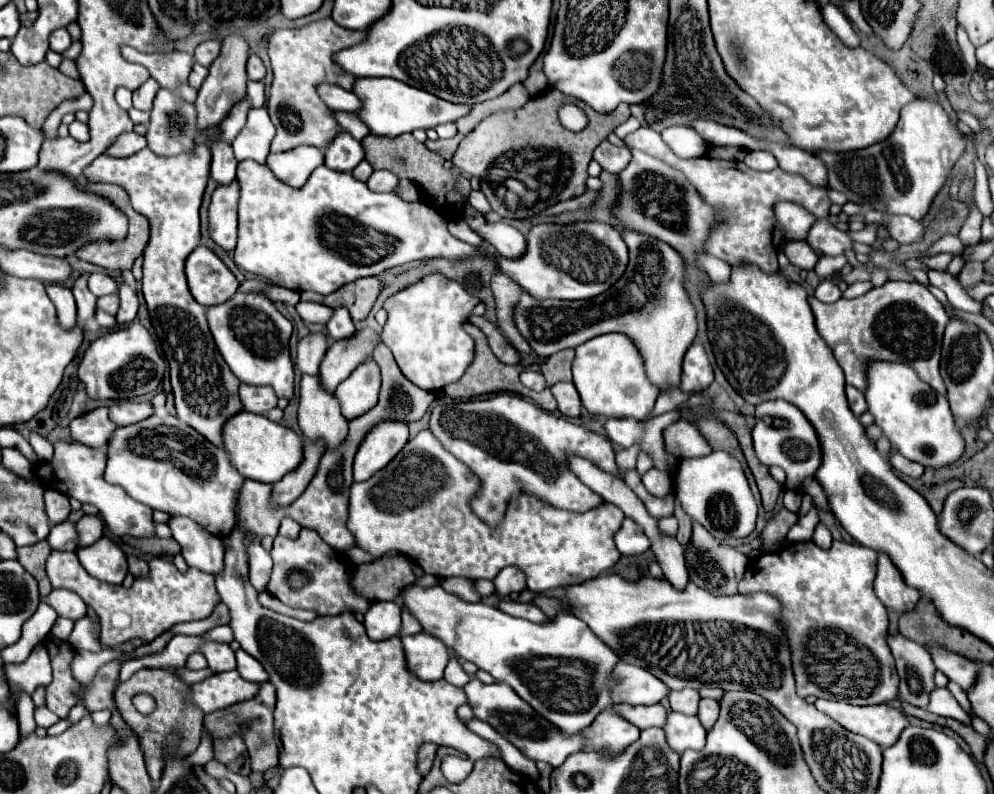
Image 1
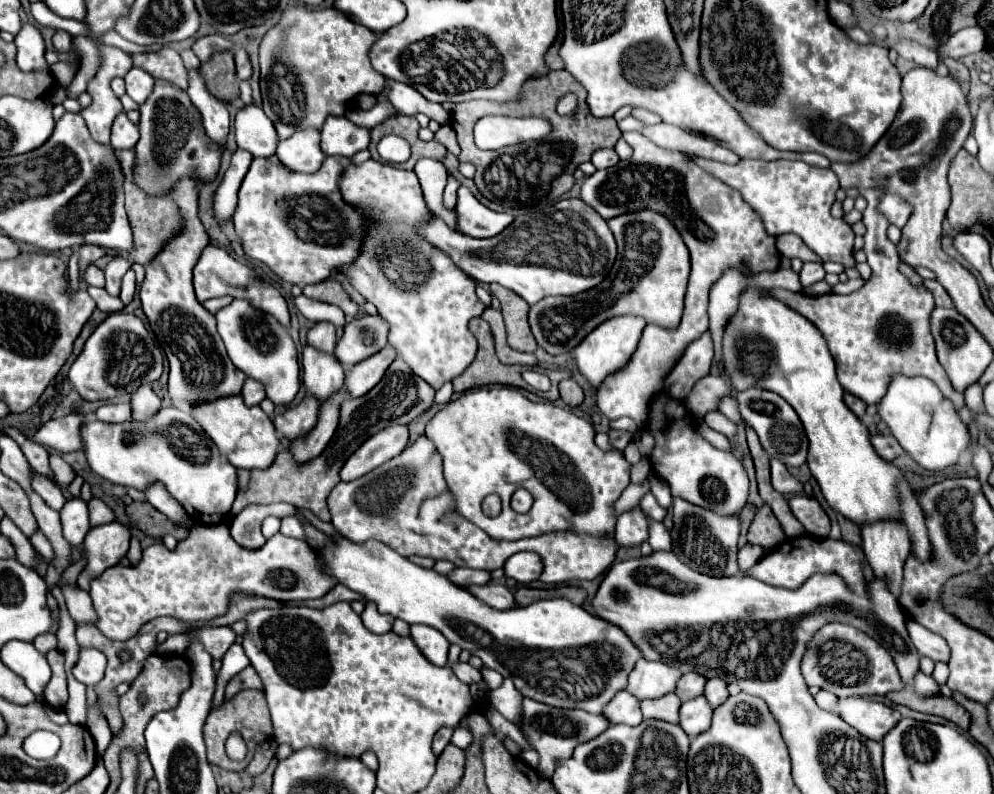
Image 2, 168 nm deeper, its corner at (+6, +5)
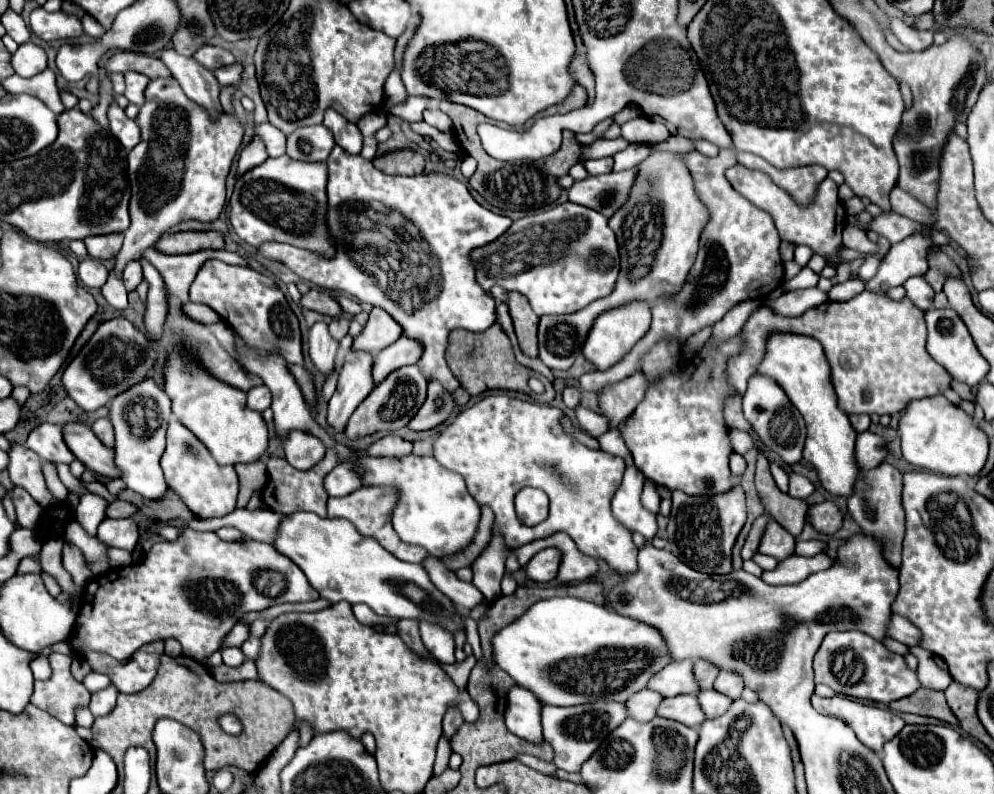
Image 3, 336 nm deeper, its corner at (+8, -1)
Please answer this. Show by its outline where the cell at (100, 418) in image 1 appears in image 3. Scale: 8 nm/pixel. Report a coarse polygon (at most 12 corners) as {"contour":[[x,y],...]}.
{"contour":[[39,425],[27,447],[45,461],[75,461],[63,425]]}

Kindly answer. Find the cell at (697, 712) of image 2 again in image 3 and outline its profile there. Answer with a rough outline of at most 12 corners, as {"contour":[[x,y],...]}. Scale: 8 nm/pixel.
{"contour":[[713,691],[697,695],[705,719],[715,719],[733,703]]}

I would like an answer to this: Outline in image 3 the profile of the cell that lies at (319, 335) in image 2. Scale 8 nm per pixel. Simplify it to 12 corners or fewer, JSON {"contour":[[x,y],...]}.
{"contour":[[335,317],[329,323],[329,333],[335,341],[347,335],[349,319]]}

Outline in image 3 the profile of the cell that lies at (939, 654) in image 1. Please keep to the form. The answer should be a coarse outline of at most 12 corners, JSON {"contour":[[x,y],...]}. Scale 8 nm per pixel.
{"contour":[[891,615],[889,637],[915,647],[921,633],[901,615]]}

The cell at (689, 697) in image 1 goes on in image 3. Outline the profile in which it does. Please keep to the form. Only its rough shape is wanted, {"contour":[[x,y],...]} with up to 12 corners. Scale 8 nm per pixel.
{"contour":[[705,661],[693,665],[699,689],[711,689],[719,669],[705,665]]}

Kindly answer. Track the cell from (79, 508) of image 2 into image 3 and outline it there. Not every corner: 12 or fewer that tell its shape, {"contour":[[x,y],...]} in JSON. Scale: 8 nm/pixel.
{"contour":[[95,493],[81,497],[75,521],[87,535],[97,533],[107,501]]}

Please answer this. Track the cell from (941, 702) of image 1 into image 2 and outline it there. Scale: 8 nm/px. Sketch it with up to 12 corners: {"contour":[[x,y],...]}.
{"contour":[[917,671],[913,691],[919,695],[939,693],[933,677]]}

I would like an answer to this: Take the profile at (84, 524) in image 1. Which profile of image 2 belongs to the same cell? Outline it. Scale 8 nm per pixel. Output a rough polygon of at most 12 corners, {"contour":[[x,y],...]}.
{"contour":[[101,499],[89,501],[91,525],[111,523],[115,513]]}

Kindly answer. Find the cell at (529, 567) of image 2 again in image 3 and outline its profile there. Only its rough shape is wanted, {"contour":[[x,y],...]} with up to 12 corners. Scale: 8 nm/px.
{"contour":[[557,549],[539,551],[523,567],[535,583],[553,581]]}

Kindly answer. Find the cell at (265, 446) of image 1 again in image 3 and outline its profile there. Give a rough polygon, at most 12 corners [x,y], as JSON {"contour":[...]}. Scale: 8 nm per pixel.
{"contour":[[169,351],[173,415],[219,465],[253,463],[269,433],[243,391]]}

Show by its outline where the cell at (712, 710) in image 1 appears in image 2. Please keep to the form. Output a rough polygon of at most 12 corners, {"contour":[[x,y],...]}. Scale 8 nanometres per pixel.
{"contour":[[709,679],[703,693],[711,707],[727,701],[727,681]]}

